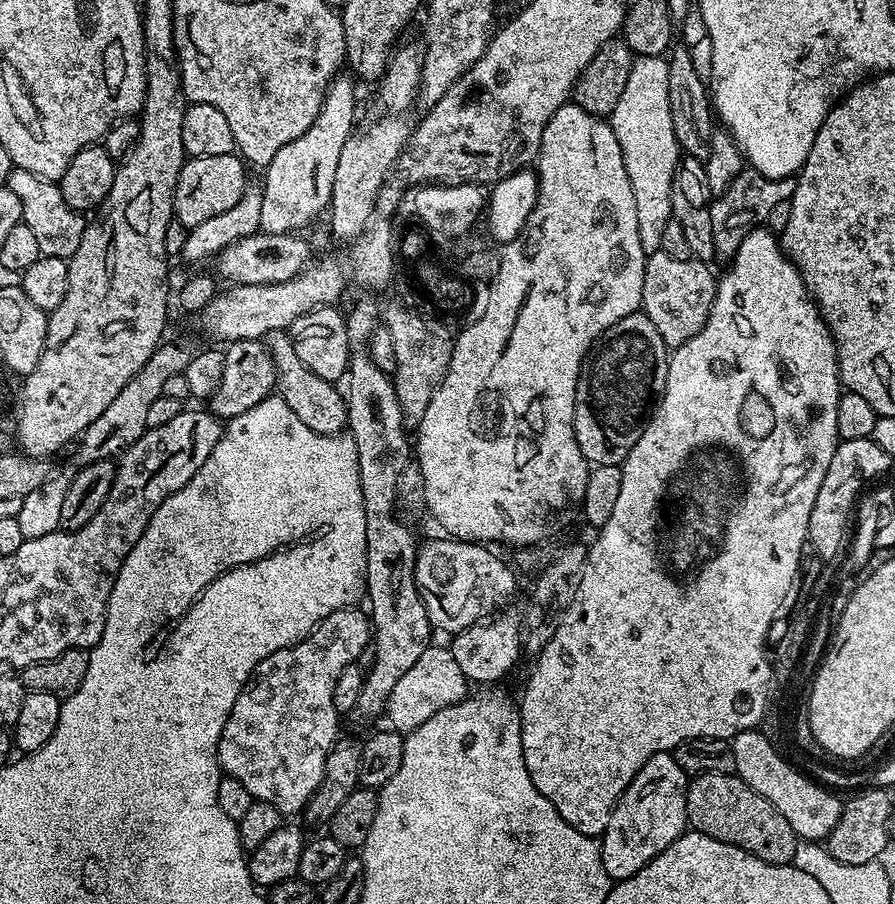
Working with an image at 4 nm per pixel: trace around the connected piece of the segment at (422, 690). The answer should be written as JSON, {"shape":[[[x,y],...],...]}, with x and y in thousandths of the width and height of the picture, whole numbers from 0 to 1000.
{"shape":[[[479,715],[472,719],[467,732],[445,750],[440,763],[436,763],[434,782],[431,784],[431,796],[437,804],[448,812],[461,810],[476,794],[485,794],[489,785],[498,785],[498,781],[507,781],[513,774],[524,769],[525,754],[516,746],[512,732],[507,732],[507,723],[504,716],[487,717]]]}

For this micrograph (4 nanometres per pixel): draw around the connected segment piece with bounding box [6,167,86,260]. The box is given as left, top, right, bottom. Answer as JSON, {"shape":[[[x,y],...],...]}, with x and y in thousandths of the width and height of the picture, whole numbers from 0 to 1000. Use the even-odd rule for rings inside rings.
{"shape":[[[15,185],[7,206],[16,210],[16,215],[20,215],[20,223],[25,223],[25,246],[38,258],[46,283],[76,288],[83,277],[87,277],[87,268],[92,268],[96,243],[76,227],[74,219],[69,219],[66,202],[34,192],[34,188]]]}

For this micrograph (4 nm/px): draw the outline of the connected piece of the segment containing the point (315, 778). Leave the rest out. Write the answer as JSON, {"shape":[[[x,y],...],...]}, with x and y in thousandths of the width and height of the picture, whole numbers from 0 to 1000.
{"shape":[[[394,670],[369,679],[353,691],[353,696],[341,708],[326,717],[311,719],[291,731],[275,759],[270,759],[266,772],[261,772],[261,785],[257,785],[257,794],[253,794],[253,803],[241,826],[241,840],[246,842],[249,857],[266,861],[266,865],[279,874],[283,886],[292,885],[306,892],[314,904],[326,905],[330,898],[331,902],[339,899],[345,883],[360,865],[364,838],[381,813],[381,793],[374,783],[364,781],[364,777],[370,775],[373,754],[378,754],[382,741],[399,733],[407,716],[410,712],[412,716],[413,686],[402,675]]]}

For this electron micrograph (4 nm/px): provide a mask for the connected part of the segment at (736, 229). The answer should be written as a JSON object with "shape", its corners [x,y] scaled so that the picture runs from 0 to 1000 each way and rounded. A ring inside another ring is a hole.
{"shape":[[[836,184],[820,197],[808,216],[801,216],[791,227],[793,232],[793,254],[796,256],[796,272],[801,284],[818,285],[828,278],[829,263],[836,261],[839,252],[850,247],[853,239],[858,239],[872,225],[884,222],[889,209],[888,198],[866,199],[856,197],[847,188]]]}

